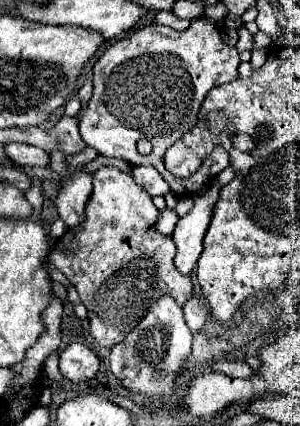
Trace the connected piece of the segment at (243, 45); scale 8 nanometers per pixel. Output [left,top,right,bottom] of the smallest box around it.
[235,25,253,52]

